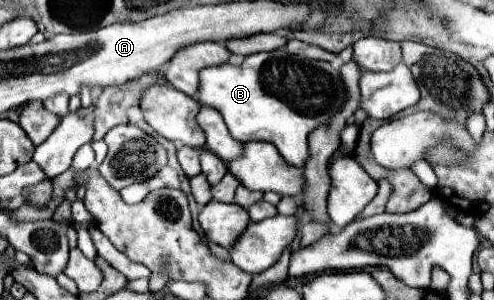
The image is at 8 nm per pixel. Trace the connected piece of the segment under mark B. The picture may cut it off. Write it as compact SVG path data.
M285 49L255 53L245 57L237 65L223 63L219 67L207 67L201 71L199 77L201 77L201 89L197 95L199 103L217 109L223 115L225 125L235 139L243 143L249 141L273 143L281 153L281 157L295 167L303 167L309 159L309 143L307 143L309 133L319 125L327 125L327 121L333 115L337 115L347 101L347 91L337 69L333 69L325 61L309 61L299 55L291 55Z

